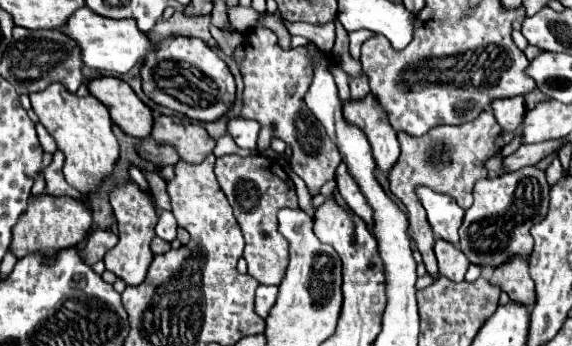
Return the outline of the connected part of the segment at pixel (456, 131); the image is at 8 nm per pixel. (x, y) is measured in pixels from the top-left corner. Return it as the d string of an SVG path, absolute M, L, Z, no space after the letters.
M484 110L476 120L460 124L460 126L440 126L434 128L426 138L412 138L406 132L398 132L398 142L400 142L400 158L388 172L390 180L390 190L404 202L408 218L410 218L410 228L408 236L416 242L416 248L422 252L426 270L430 276L438 276L436 268L436 256L434 256L434 232L430 222L426 220L426 212L422 208L420 198L416 196L418 186L430 186L432 190L450 194L458 206L464 210L472 206L472 188L480 178L488 176L488 170L482 166L486 158L494 154L498 148L494 144L494 136L500 134L500 126L496 118L492 116L490 110Z

